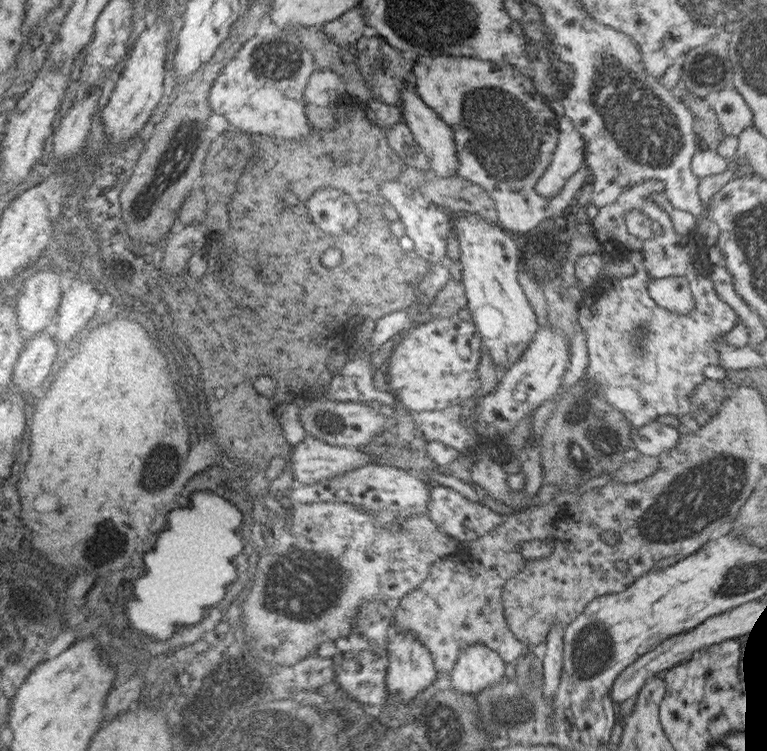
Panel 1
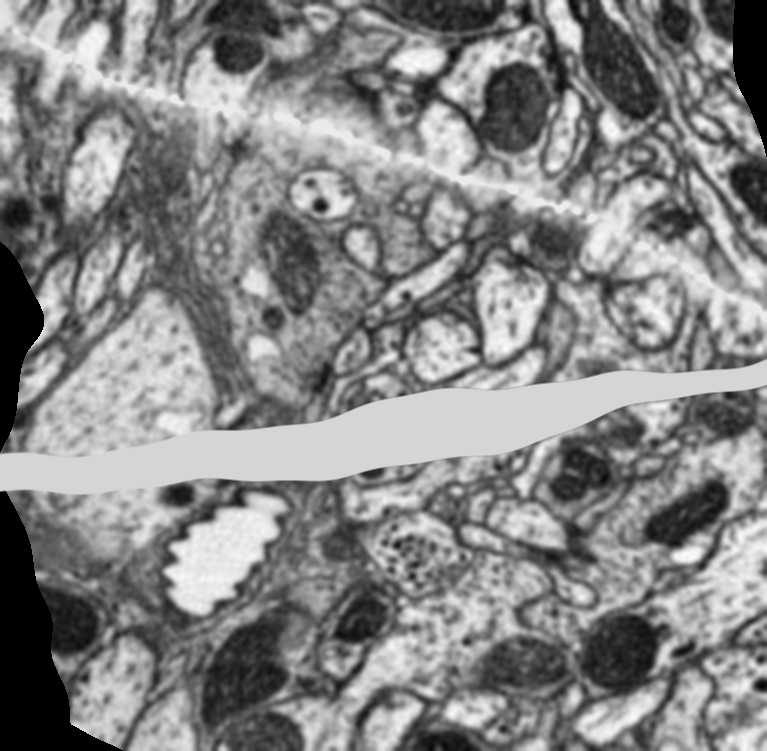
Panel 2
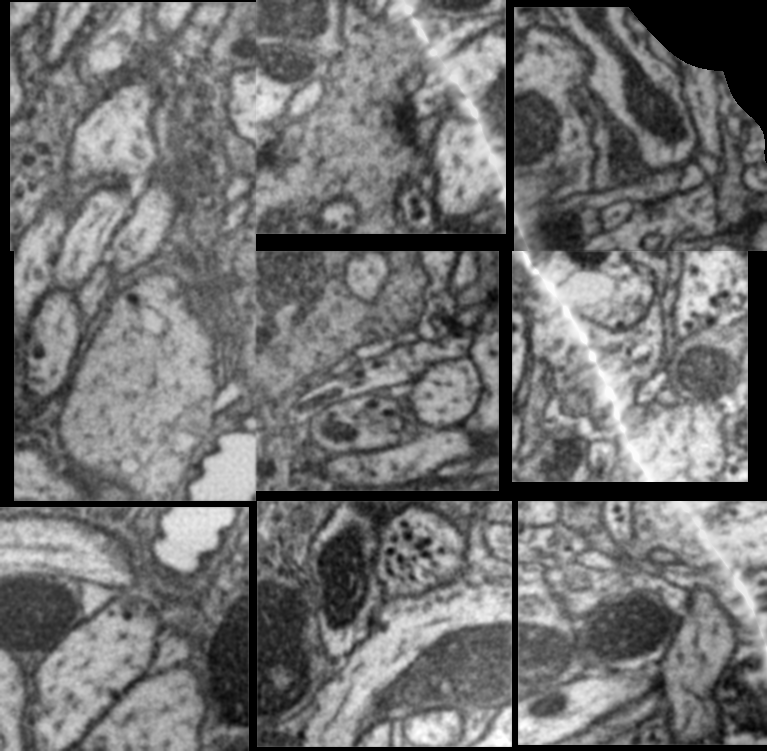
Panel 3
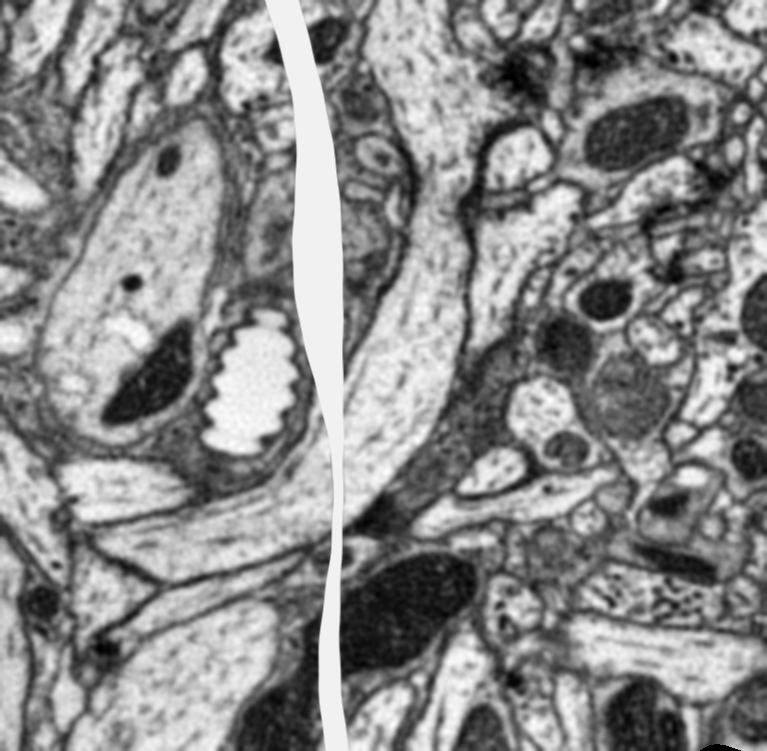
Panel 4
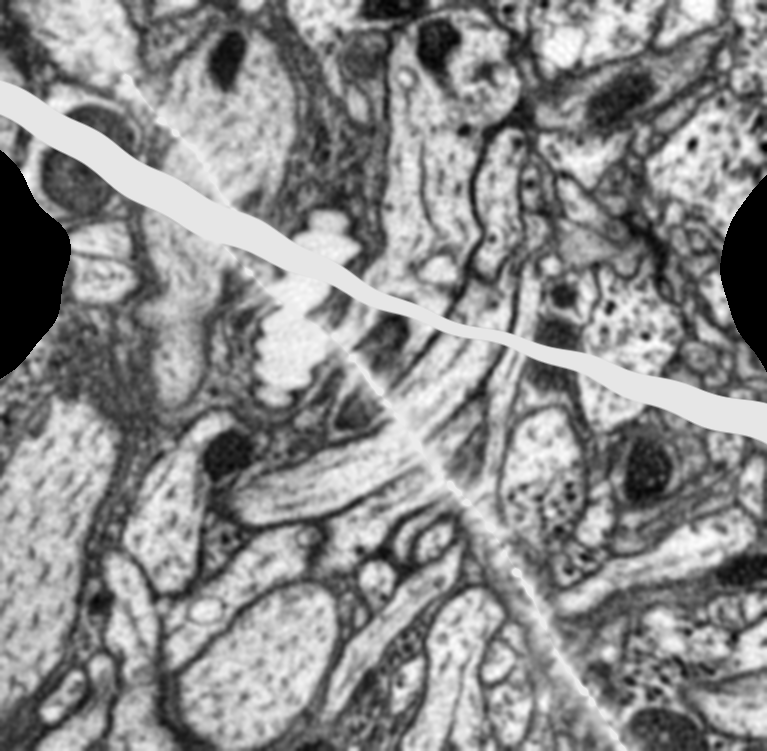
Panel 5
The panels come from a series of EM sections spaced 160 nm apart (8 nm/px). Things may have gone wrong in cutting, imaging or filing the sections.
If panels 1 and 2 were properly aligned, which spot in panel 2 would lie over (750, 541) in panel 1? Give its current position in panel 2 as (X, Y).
(766, 541)

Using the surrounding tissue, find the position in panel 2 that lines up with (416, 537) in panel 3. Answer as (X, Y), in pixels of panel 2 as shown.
(435, 552)

